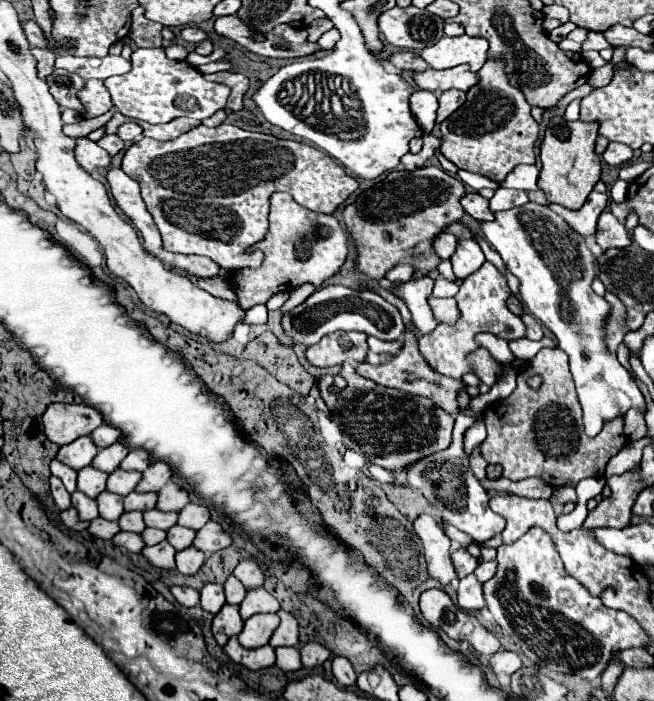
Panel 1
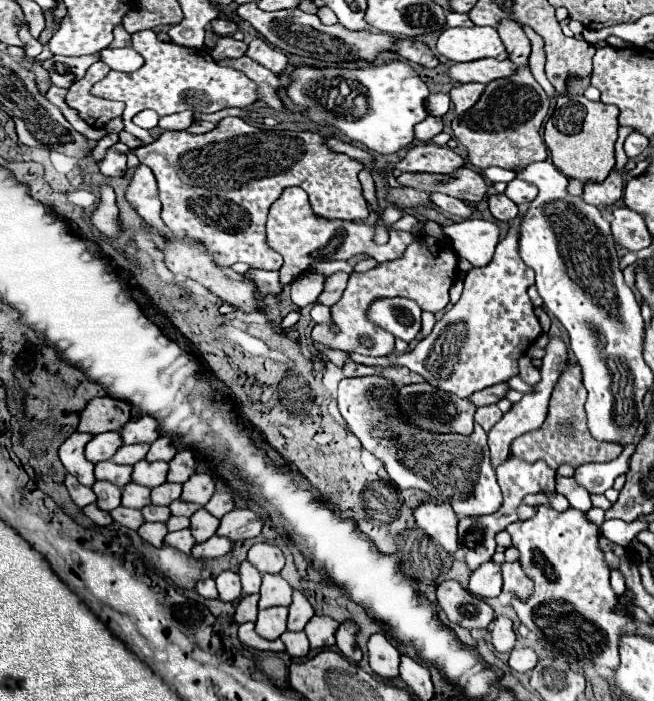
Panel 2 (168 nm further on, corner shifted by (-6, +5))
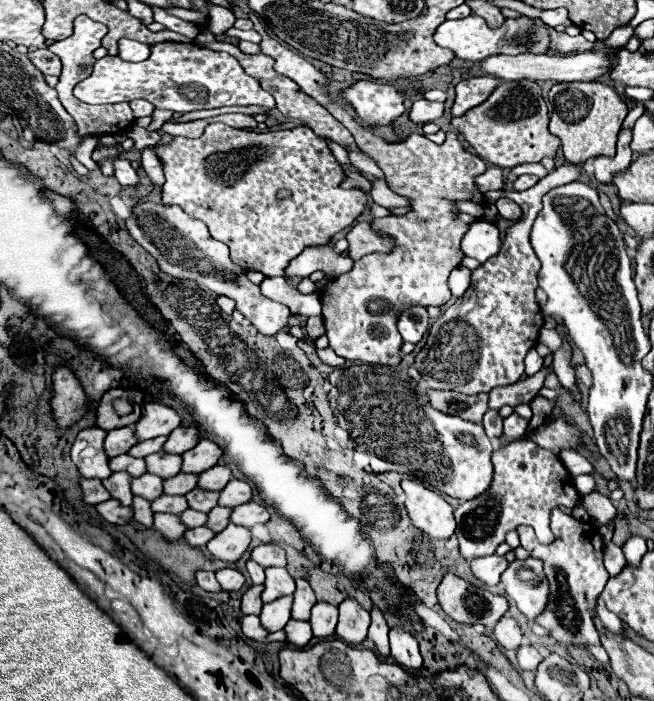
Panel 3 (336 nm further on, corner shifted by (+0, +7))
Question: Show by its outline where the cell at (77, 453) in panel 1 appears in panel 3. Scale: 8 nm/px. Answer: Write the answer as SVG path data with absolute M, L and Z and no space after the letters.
M124 426L124 428L116 428L110 430L104 438L104 452L108 458L114 458L118 454L126 454L134 444L136 444L136 436L132 426Z

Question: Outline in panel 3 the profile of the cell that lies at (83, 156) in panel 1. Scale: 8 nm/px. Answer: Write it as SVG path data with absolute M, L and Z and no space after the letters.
M116 158L112 164L114 164L114 178L116 178L122 186L136 186L136 184L138 184L138 174L136 174L136 170L130 166L128 160Z

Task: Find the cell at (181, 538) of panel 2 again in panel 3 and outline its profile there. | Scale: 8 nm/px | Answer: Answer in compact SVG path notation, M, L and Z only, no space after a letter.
M200 526L200 528L192 528L192 530L186 530L184 532L184 540L190 544L190 546L196 546L196 548L202 548L210 538L214 536L214 532L210 532L210 528L206 526Z

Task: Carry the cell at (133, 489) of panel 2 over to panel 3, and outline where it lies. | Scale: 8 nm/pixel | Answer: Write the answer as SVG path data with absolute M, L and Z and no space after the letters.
M142 474L138 478L132 478L130 482L130 490L134 496L142 496L148 502L156 500L162 494L162 478L154 476L154 474Z

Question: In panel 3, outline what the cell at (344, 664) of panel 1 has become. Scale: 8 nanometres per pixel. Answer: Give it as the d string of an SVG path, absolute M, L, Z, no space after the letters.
M350 598L344 600L338 608L340 608L340 618L336 626L336 636L350 646L362 644L370 626L370 614L356 600Z

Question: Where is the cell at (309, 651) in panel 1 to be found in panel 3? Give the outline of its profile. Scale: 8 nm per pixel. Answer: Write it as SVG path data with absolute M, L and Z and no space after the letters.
M316 602L312 608L312 616L308 620L312 626L314 638L318 638L318 640L330 638L334 634L336 620L338 620L338 608L336 606L330 606L326 602Z

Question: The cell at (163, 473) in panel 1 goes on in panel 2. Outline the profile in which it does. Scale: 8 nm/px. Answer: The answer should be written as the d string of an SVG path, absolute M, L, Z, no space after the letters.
M180 450L168 464L168 482L186 482L196 472L196 454L192 450Z

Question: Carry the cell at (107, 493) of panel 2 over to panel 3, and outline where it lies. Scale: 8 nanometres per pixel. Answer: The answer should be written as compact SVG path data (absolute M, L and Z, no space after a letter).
M126 472L120 474L112 474L106 480L102 480L104 488L110 492L110 496L114 500L118 500L120 504L130 504L132 500L132 492L130 492L130 476L126 476Z

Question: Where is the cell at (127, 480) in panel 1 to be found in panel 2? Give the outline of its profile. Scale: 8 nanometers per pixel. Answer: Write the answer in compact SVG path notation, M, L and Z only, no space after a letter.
M140 460L134 464L134 474L132 480L154 488L166 482L166 474L168 474L168 462L148 462L148 460Z

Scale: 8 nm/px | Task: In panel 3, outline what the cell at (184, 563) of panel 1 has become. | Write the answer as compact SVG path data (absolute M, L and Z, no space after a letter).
M228 524L206 544L206 550L222 562L236 562L248 550L248 544L250 544L250 530Z

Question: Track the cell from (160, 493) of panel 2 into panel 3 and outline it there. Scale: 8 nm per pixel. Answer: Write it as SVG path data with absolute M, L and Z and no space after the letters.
M180 472L164 482L164 494L170 494L170 496L184 496L194 488L196 488L196 474Z

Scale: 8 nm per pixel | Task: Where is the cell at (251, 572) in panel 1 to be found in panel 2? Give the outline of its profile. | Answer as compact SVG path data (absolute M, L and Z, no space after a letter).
M254 544L248 552L248 562L256 566L262 574L280 572L284 568L284 554L278 546L272 544Z

